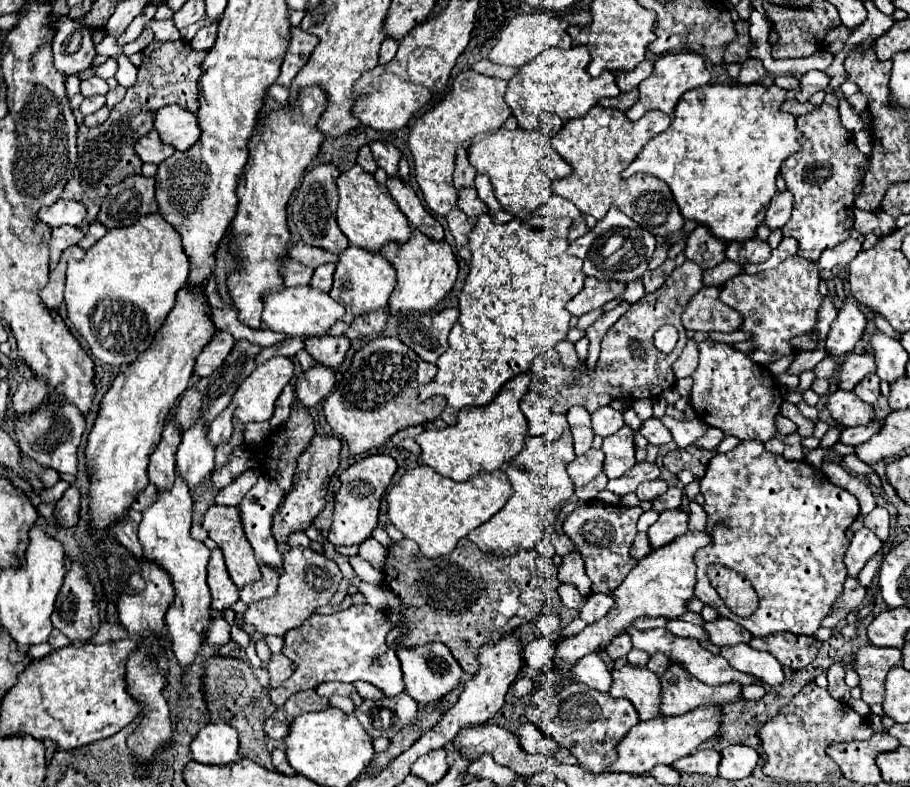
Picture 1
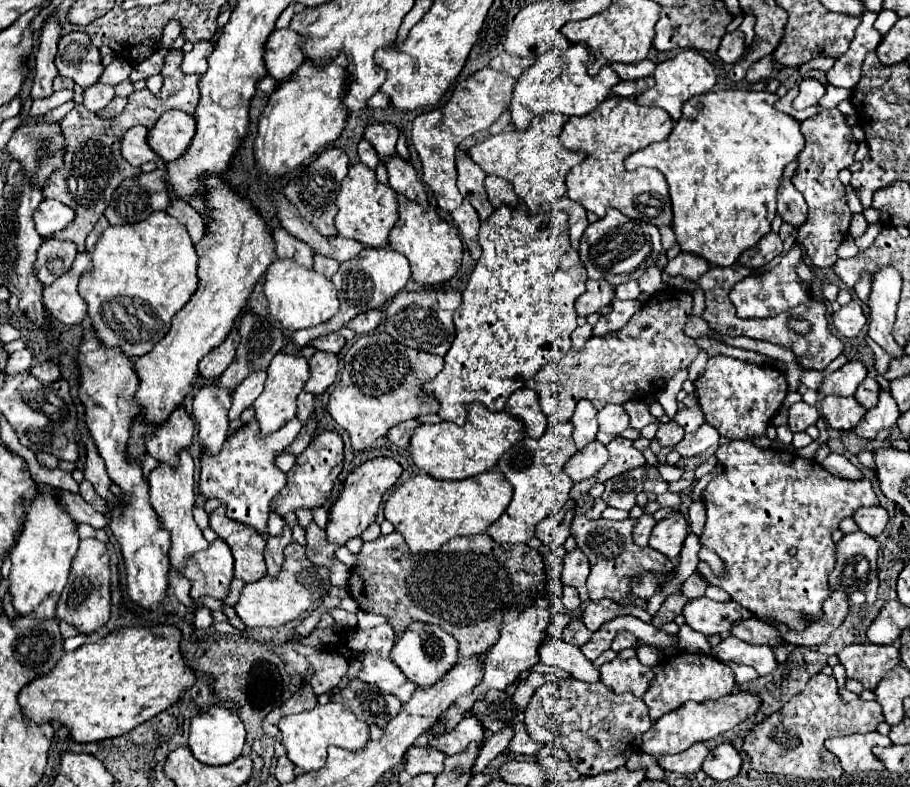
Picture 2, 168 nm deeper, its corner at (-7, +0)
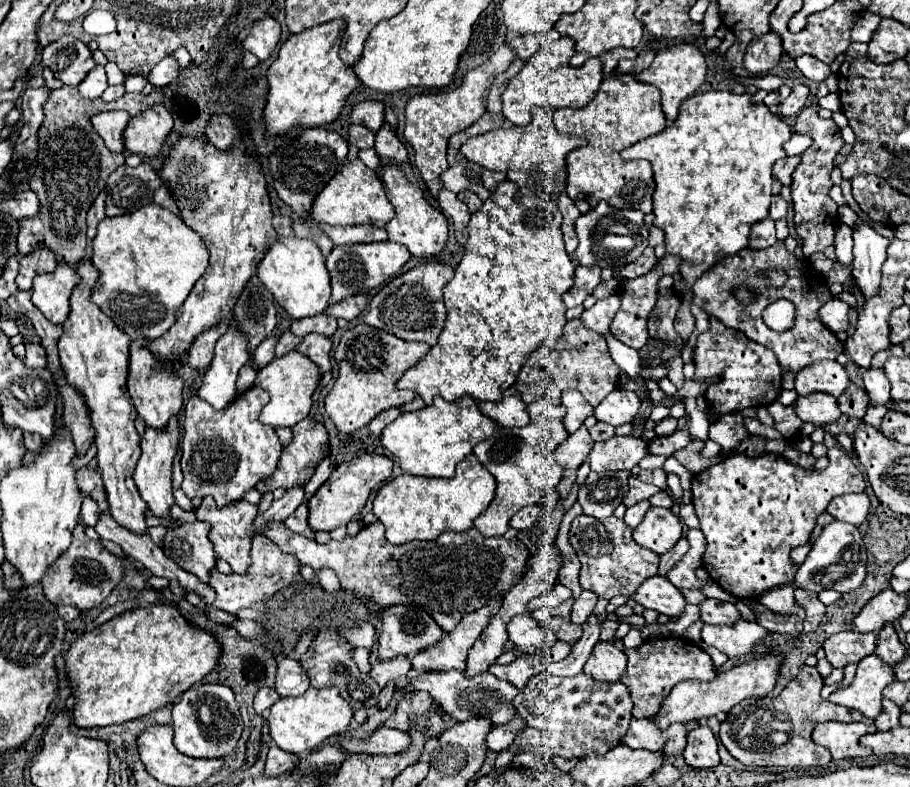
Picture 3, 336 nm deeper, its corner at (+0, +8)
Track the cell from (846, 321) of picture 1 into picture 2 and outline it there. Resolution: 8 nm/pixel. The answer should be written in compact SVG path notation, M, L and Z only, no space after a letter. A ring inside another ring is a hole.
M851 300L847 306L843 306L839 312L833 314L833 326L845 338L857 338L857 334L865 324L867 316L863 314L863 308L859 306L857 300Z

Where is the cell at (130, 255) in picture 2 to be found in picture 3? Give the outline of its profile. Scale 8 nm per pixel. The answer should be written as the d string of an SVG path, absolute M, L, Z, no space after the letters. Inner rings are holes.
M152 202L132 214L104 218L98 224L98 234L92 242L92 264L100 270L92 302L96 302L132 340L136 336L156 340L176 322L178 308L208 268L208 250L200 234L192 232L174 212Z

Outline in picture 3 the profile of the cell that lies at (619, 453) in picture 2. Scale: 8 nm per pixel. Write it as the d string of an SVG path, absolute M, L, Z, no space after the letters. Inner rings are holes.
M612 436L610 440L596 442L588 462L594 472L632 470L648 454L648 444L634 436Z

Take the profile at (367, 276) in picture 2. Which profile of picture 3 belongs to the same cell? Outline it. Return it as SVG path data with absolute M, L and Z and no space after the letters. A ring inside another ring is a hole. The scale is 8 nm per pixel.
M370 242L370 244L350 244L350 246L336 246L328 258L326 268L332 276L332 296L330 304L354 296L354 294L368 294L372 288L378 288L386 282L390 282L394 276L400 274L400 268L408 262L410 252L402 244L394 242Z

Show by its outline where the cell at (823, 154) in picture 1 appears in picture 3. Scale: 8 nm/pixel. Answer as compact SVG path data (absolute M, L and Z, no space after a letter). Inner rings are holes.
M804 108L798 118L794 132L812 136L814 144L804 150L802 162L792 174L792 202L794 202L794 224L796 232L802 238L802 252L804 256L812 256L814 252L824 252L824 248L834 244L834 228L838 222L838 204L828 196L832 188L830 172L834 168L834 158L838 150L842 148L844 140L840 136L840 130L832 120L824 120L818 116L814 108Z

